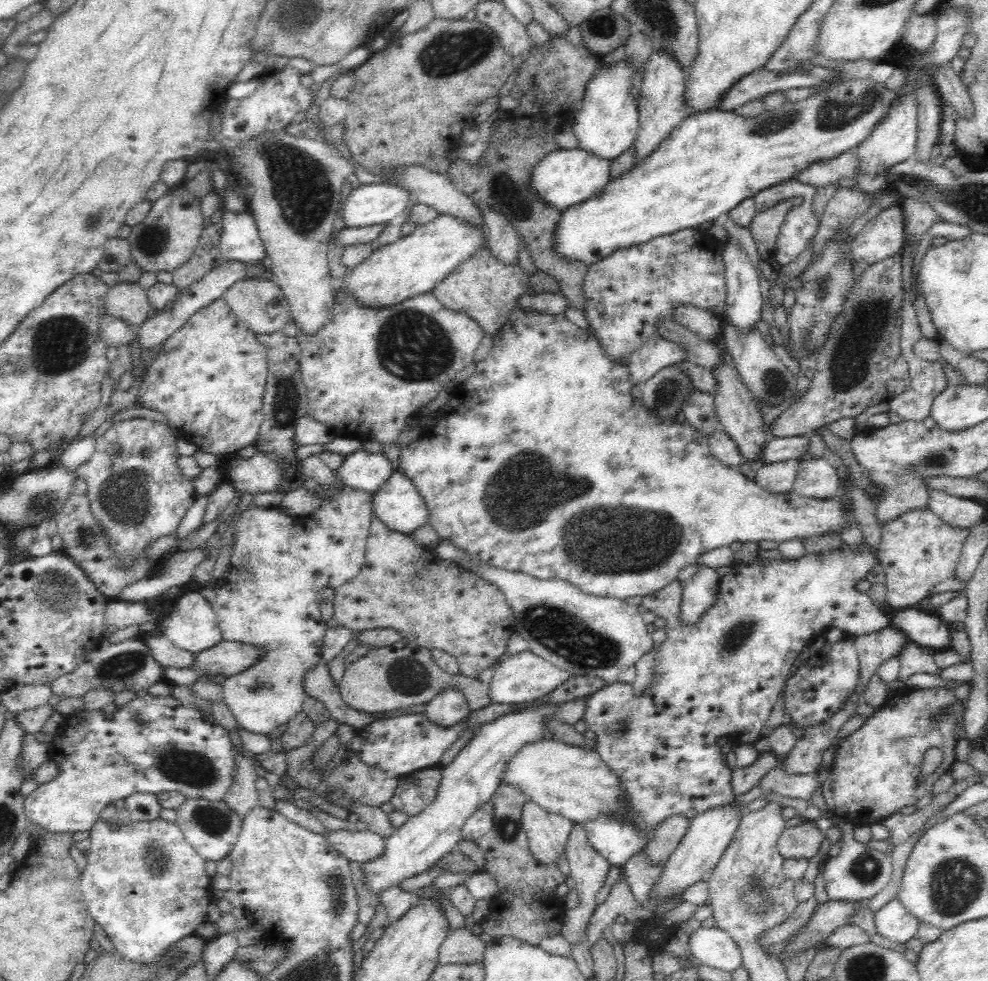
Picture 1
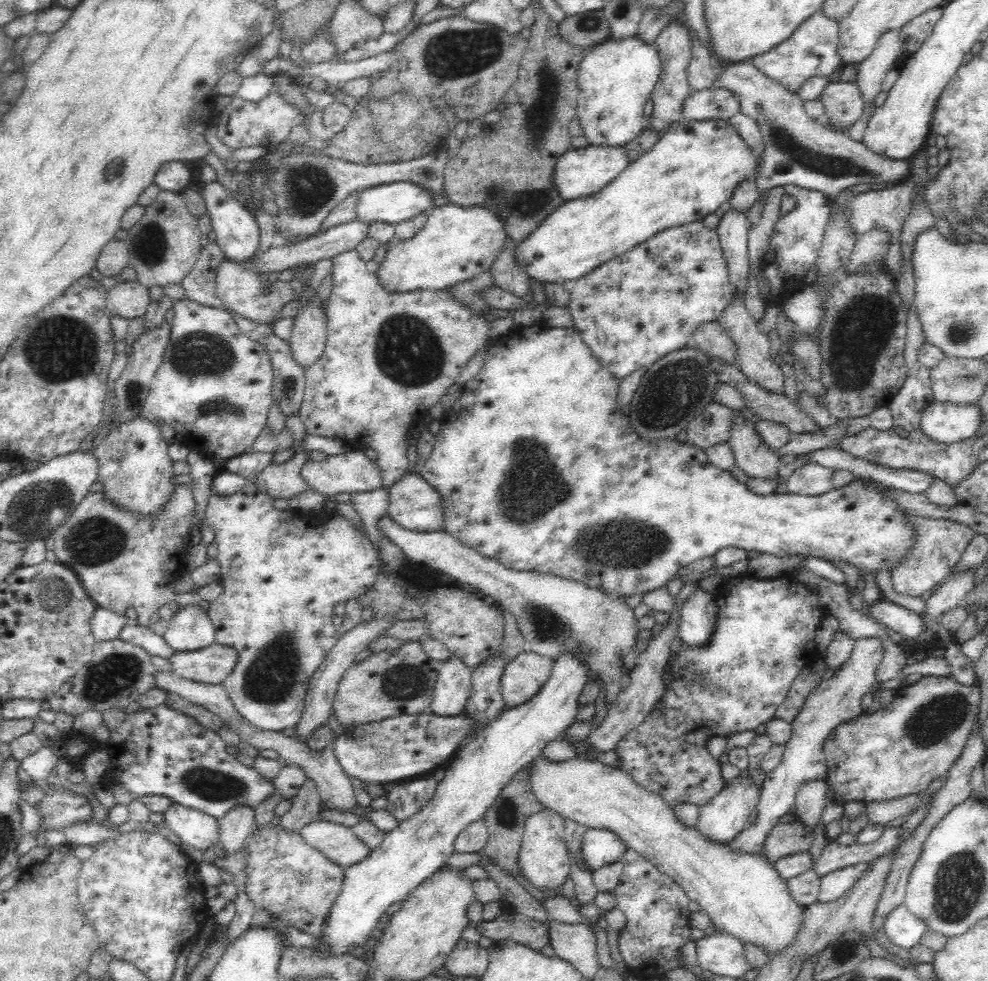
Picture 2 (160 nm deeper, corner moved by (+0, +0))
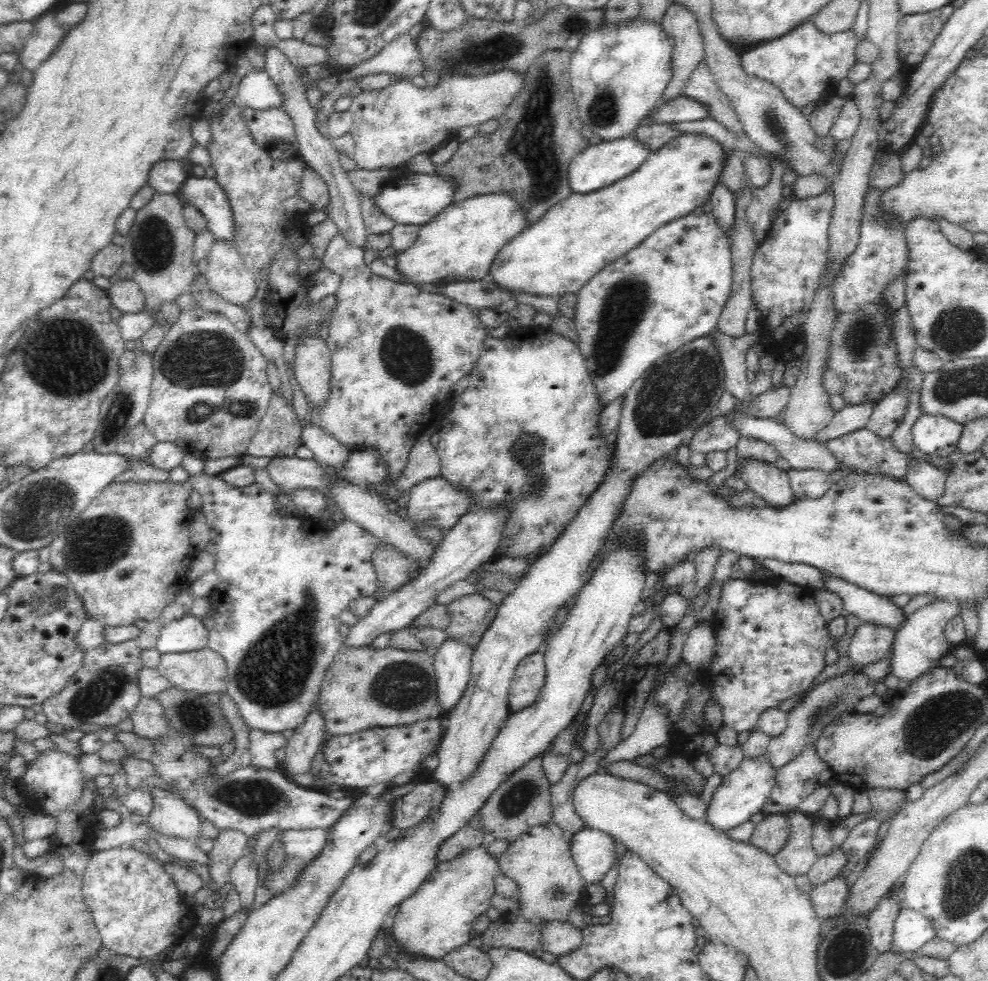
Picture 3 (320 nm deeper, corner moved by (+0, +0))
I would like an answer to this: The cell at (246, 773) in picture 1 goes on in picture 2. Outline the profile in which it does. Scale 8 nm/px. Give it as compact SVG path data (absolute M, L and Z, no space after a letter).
M234 808L219 820L218 841L225 854L232 855L245 846L246 839L253 831L254 814L252 808Z

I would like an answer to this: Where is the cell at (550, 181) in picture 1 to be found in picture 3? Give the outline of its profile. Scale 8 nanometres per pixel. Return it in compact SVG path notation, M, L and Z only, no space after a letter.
M622 136L616 140L601 140L588 145L573 158L569 166L569 188L573 192L588 194L592 191L614 184L617 180L632 174L642 166L654 152L647 144L640 142L635 136Z

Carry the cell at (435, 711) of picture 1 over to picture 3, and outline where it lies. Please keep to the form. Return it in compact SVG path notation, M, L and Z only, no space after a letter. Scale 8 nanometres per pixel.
M446 638L433 653L440 714L452 710L464 694L471 676L472 655L471 646L453 638Z

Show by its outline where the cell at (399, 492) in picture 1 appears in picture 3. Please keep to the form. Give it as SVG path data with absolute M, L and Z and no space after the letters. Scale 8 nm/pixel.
M440 475L427 478L412 488L408 522L448 530L470 511L473 494Z

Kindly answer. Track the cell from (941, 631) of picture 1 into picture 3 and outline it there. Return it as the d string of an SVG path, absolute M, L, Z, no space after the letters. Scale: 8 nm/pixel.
M832 575L820 578L819 588L838 593L844 601L845 614L853 614L866 622L880 626L889 626L896 630L905 622L902 609L890 601L890 597L881 597L855 584Z

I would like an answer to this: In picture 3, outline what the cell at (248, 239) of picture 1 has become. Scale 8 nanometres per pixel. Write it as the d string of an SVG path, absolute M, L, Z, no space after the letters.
M188 177L181 186L180 200L196 207L207 222L207 230L222 241L234 241L234 217L226 193L212 178Z

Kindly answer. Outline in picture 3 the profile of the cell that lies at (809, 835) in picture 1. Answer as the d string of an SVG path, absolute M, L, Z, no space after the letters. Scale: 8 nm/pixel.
M764 814L754 825L748 842L764 852L774 855L788 838L788 824L783 814Z

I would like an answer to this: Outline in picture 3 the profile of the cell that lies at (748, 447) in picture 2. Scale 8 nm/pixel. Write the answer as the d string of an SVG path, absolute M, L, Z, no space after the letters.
M748 459L741 464L741 479L747 484L748 489L760 496L774 509L784 508L798 499L792 490L787 471L777 468L775 463L766 463L756 459Z

